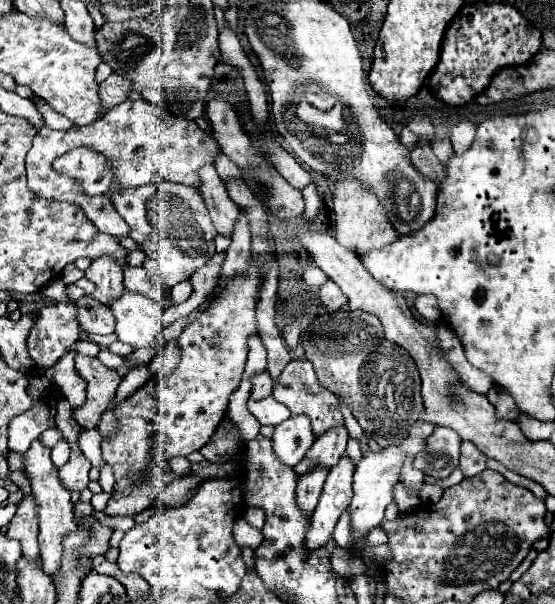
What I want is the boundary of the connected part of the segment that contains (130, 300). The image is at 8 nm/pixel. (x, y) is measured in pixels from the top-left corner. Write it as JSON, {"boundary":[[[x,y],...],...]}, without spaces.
{"boundary":[[[124,290],[120,300],[112,302],[112,314],[116,318],[116,338],[120,342],[130,344],[132,348],[158,348],[158,352],[164,350],[164,346],[158,342],[158,336],[162,332],[158,304],[136,294],[130,290]]]}

